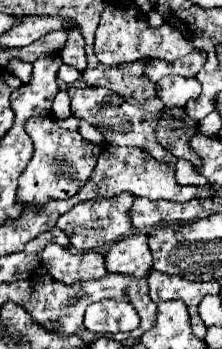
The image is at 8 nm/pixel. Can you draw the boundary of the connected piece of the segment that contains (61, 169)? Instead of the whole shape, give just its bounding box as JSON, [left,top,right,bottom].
[17,117,101,207]

